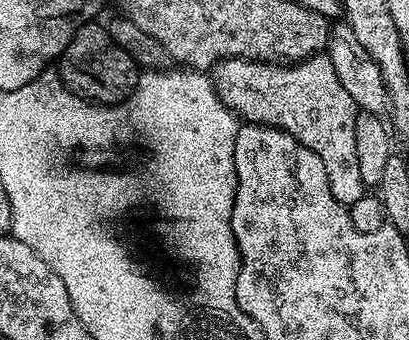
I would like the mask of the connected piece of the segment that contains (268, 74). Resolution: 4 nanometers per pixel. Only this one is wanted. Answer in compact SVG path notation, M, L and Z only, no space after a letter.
M327 52L315 53L308 60L295 63L231 57L218 62L210 76L222 103L237 118L254 125L281 129L310 147L310 151L322 159L322 167L326 167L326 175L330 179L330 191L338 203L351 207L366 195L354 140L358 110L354 99L350 99L350 94L338 80Z

